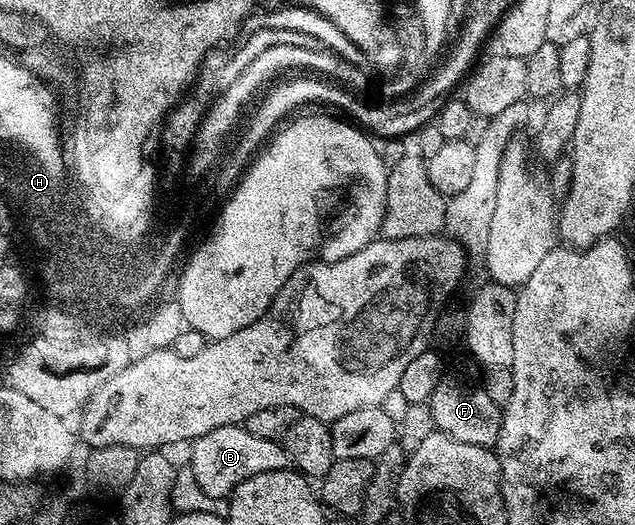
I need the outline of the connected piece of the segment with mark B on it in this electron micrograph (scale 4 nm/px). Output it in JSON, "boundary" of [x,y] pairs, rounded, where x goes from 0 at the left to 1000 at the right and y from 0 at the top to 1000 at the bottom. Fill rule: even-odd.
{"boundary":[[[375,808],[343,811],[331,827],[318,827],[301,840],[302,863],[296,869],[294,897],[302,901],[306,918],[334,949],[357,949],[387,910],[400,903],[419,903],[425,895],[454,891],[457,878],[454,859],[439,838],[400,834],[394,819]]]}

